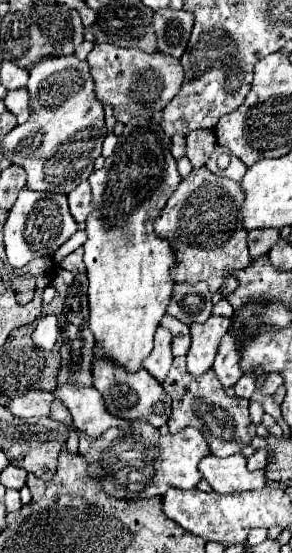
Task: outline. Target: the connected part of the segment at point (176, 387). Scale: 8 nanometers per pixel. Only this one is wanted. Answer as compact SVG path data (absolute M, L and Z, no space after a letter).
M175 357L169 375L163 381L163 387L173 399L173 411L167 421L171 433L179 433L185 427L199 429L211 453L217 457L229 457L233 453L241 453L243 447L247 447L253 441L253 437L257 437L255 425L249 419L249 401L227 397L213 371L195 377L187 371L185 357Z

